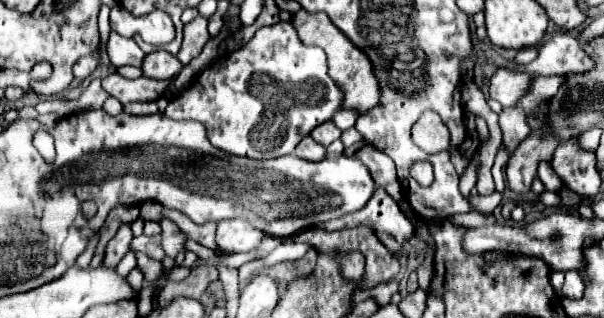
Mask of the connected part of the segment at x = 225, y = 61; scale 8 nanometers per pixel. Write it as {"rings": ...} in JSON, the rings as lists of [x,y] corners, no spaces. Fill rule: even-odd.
{"rings":[[[278,22],[256,30],[250,42],[222,56],[218,62],[206,68],[194,80],[194,84],[190,84],[186,90],[178,92],[170,100],[166,108],[166,116],[198,120],[200,124],[204,124],[210,144],[228,154],[248,156],[248,158],[276,158],[276,156],[292,154],[298,140],[308,136],[316,126],[332,120],[334,112],[340,110],[342,102],[344,102],[344,92],[328,76],[324,50],[316,46],[300,44],[294,26],[290,22]]]}

